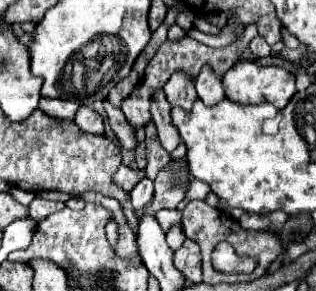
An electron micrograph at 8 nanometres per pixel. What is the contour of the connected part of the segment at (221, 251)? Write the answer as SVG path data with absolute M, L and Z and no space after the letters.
M223 241L212 252L212 266L222 272L252 272L256 268L256 258L244 258L234 252L234 248Z

